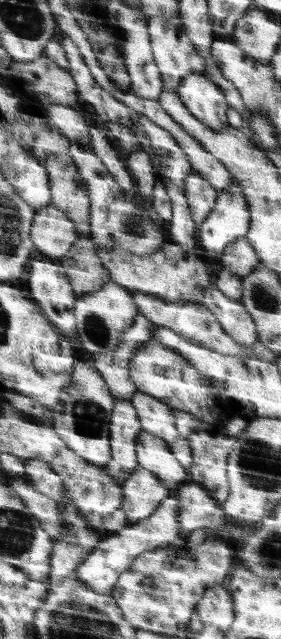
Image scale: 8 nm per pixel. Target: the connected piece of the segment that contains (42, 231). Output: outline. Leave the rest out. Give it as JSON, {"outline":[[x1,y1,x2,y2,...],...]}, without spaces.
{"outline":[[54,205,42,209,40,215,36,215,33,227,35,244,48,257,62,257,78,239,74,224,74,220]]}

